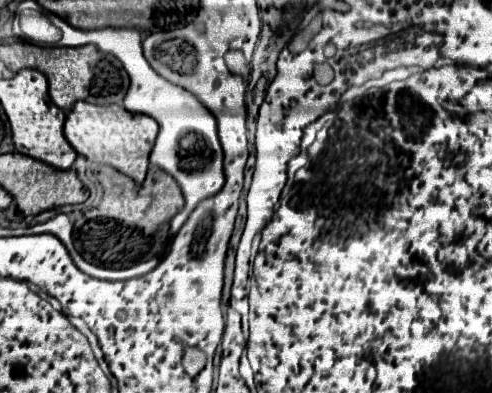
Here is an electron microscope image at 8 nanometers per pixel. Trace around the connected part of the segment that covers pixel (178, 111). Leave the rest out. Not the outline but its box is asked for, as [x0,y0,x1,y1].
[57,18,225,212]

